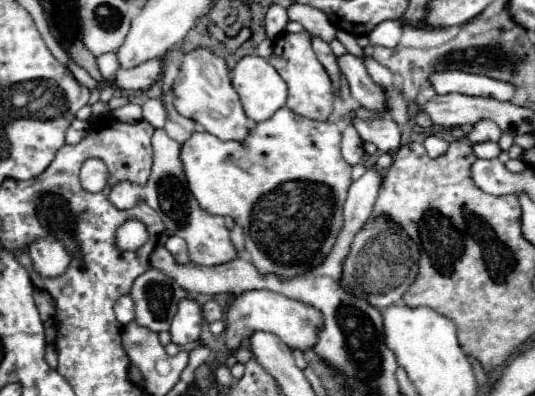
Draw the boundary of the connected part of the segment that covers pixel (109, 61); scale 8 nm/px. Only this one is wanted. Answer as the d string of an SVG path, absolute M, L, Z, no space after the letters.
M105 53L105 55L97 57L97 67L99 67L101 75L107 75L107 79L113 79L111 75L115 75L115 71L119 69L119 63L115 61L115 53Z

